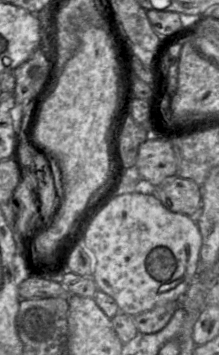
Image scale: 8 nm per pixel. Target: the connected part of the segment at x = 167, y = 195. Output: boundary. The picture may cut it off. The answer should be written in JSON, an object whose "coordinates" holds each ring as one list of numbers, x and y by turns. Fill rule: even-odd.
{"coordinates":[[178,176,165,179,153,194,170,211,196,217,202,207,201,187]]}

